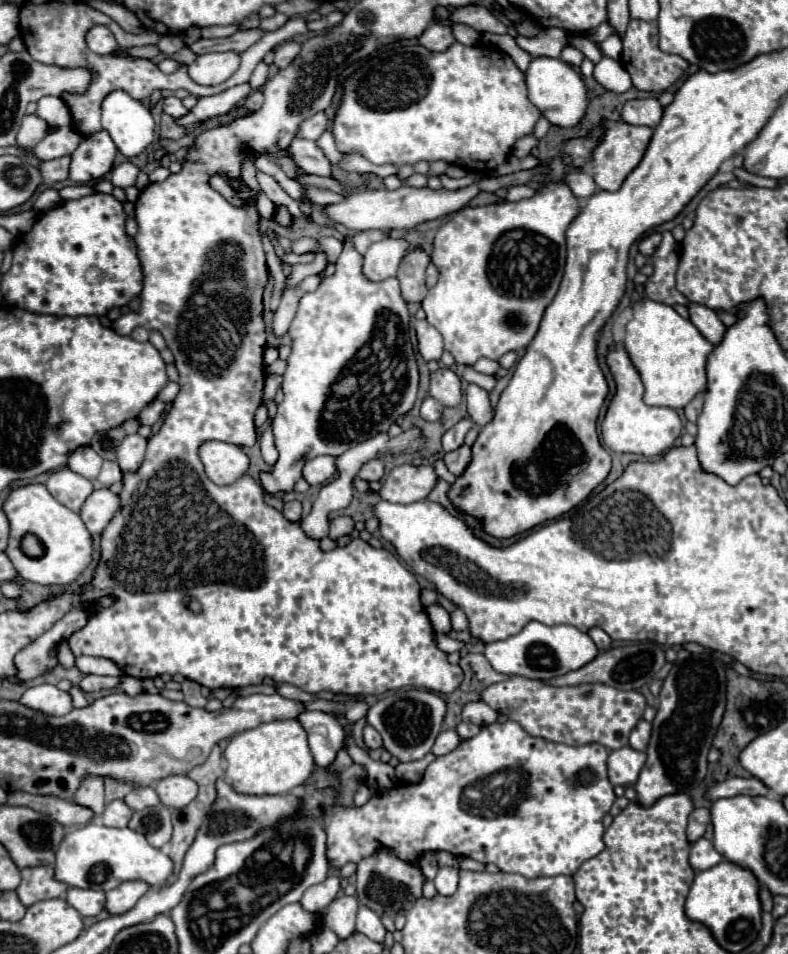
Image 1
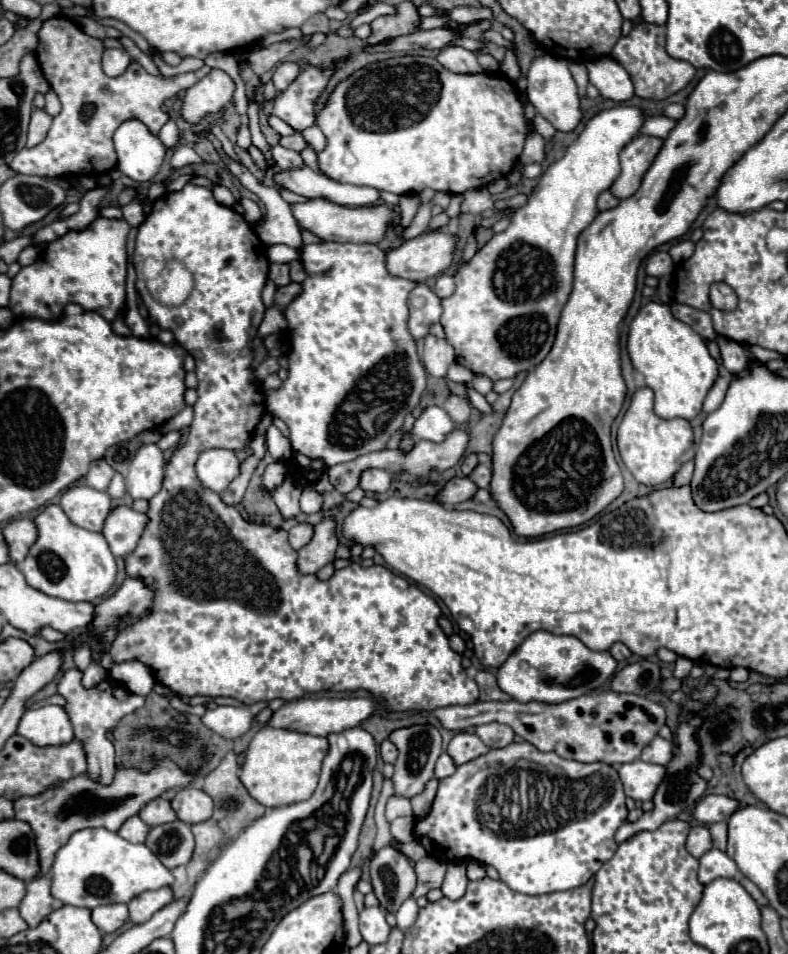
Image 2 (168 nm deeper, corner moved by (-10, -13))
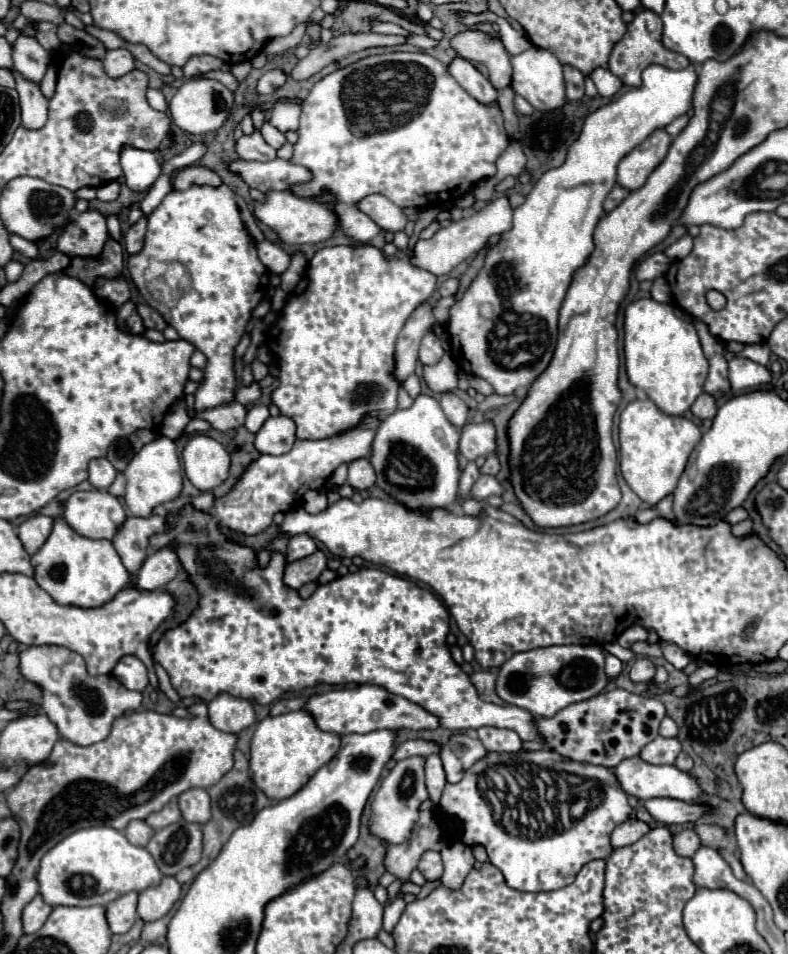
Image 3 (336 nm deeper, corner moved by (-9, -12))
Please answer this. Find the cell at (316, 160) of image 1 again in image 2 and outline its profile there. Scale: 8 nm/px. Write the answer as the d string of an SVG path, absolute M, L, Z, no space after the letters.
M280 145L270 147L270 151L272 151L272 159L274 159L274 163L278 165L278 169L290 169L290 167L300 167L300 165L304 165L302 157L300 157L296 151L284 149L284 147L280 147Z

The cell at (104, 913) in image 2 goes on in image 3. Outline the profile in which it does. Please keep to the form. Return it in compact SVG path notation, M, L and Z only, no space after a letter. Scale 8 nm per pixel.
M125 894L105 906L105 918L113 934L125 934L137 920L137 894Z

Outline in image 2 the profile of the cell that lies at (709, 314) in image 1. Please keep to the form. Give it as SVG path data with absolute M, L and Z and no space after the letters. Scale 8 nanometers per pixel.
M718 337L718 345L720 345L720 353L722 353L722 365L732 375L740 375L748 365L748 357L746 357L742 345L738 345L736 341L730 341L726 337Z

